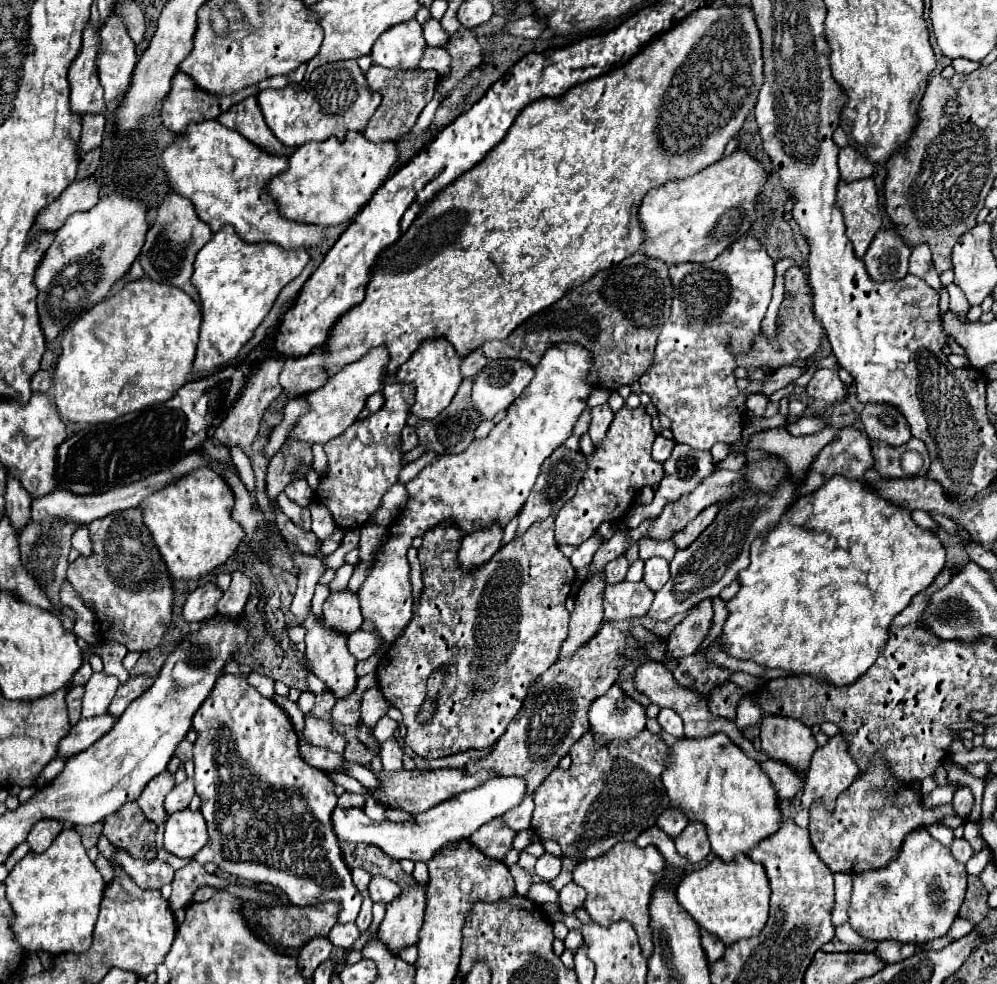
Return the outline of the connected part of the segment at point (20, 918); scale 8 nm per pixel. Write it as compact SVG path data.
M75 828L63 830L45 852L29 852L23 860L19 860L9 872L5 886L7 900L15 912L13 932L25 950L45 950L53 956L63 952L79 954L89 950L105 880L89 860Z

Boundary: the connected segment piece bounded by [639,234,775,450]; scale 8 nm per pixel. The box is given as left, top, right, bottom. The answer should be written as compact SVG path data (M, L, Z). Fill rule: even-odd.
M741 236L729 250L719 254L713 262L681 262L681 266L669 268L673 282L673 306L671 318L661 328L655 348L653 366L639 378L641 390L651 398L657 406L659 414L665 414L673 424L675 442L685 442L699 450L709 450L715 442L735 444L743 432L743 416L745 416L745 392L735 384L735 360L725 350L727 342L733 342L735 352L747 350L751 340L757 336L761 328L761 320L771 302L773 278L775 278L775 262L765 252L763 244L753 236Z

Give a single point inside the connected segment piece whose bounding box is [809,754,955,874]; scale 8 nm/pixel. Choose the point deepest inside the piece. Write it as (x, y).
(866, 830)

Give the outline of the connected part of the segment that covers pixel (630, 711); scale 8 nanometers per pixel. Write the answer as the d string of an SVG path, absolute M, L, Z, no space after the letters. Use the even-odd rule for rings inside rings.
M613 684L607 694L593 700L589 706L591 732L599 742L629 740L645 728L647 714L645 706L629 698L619 684Z

